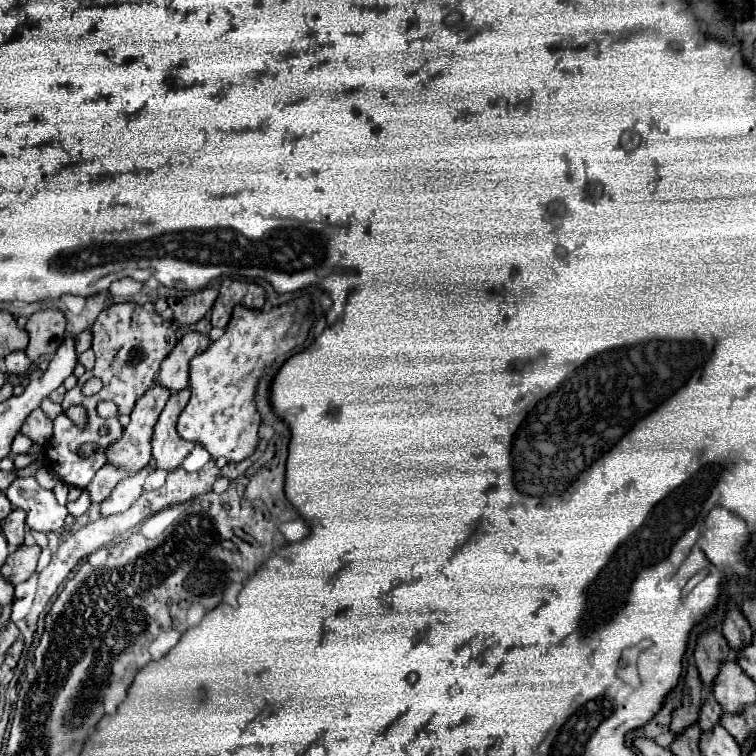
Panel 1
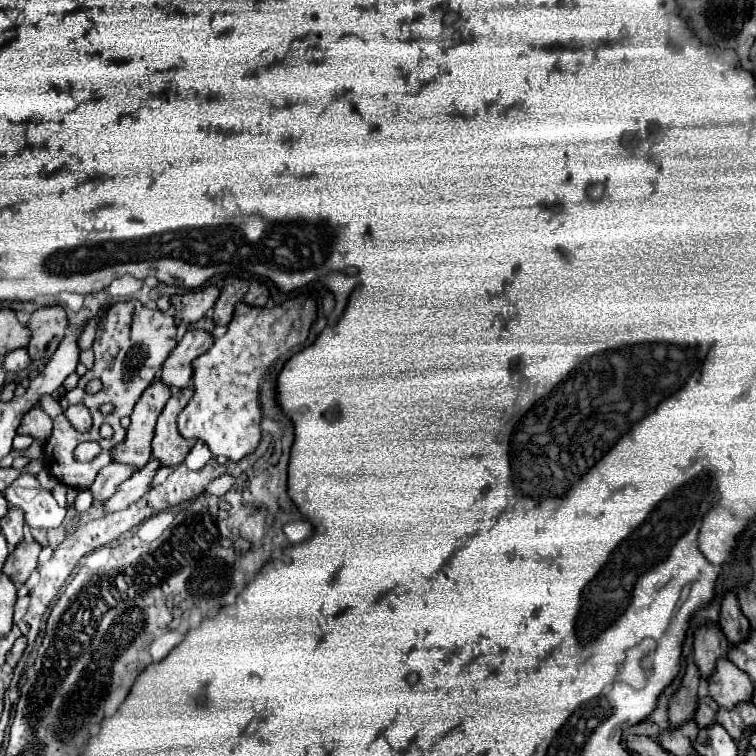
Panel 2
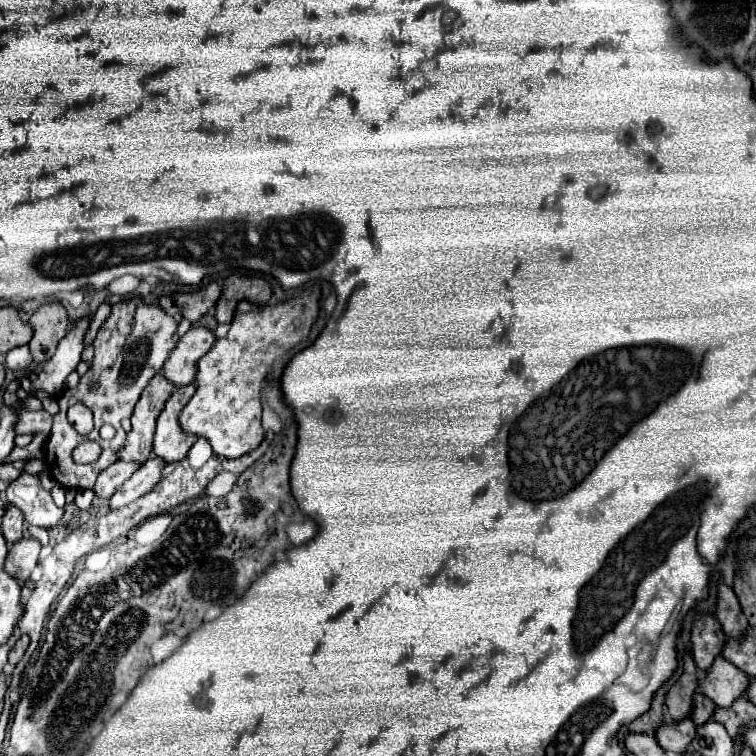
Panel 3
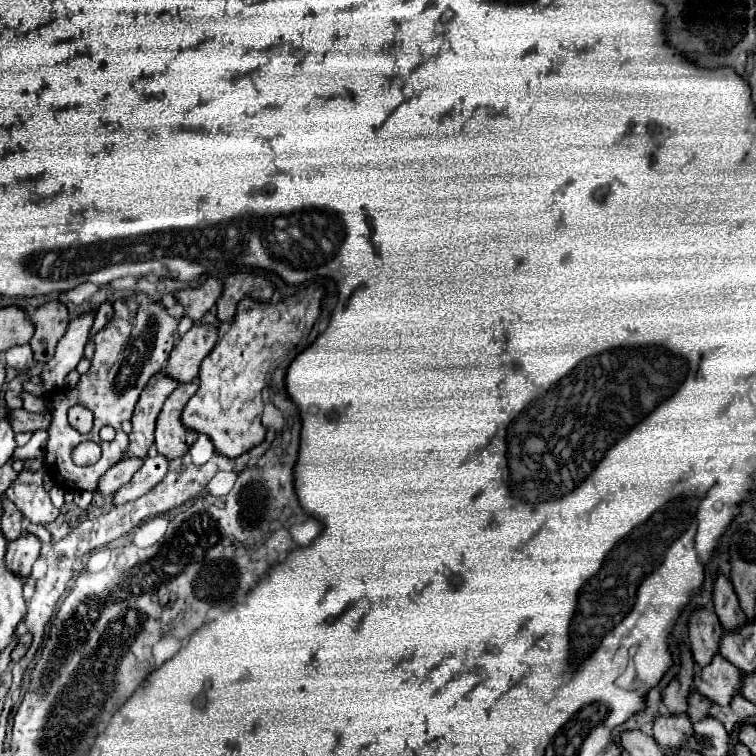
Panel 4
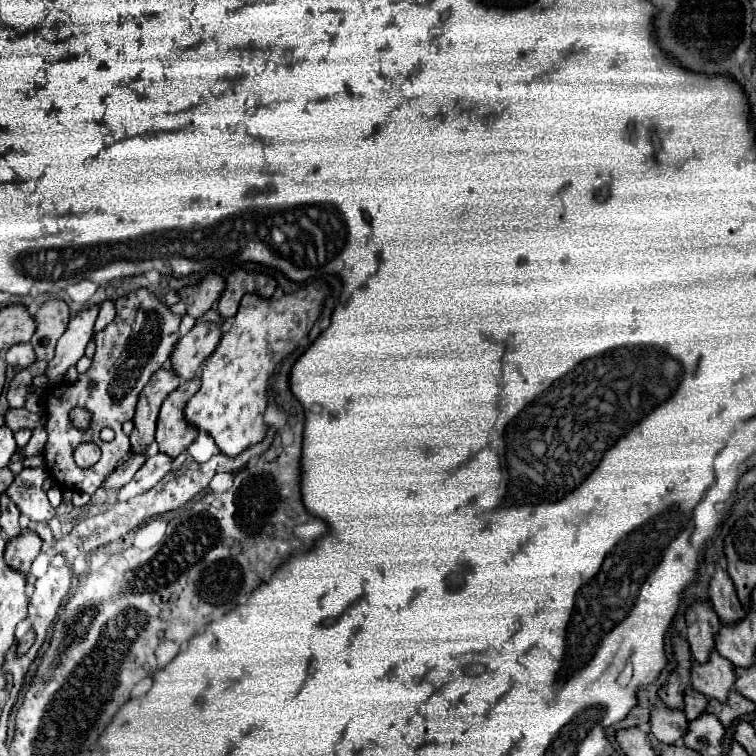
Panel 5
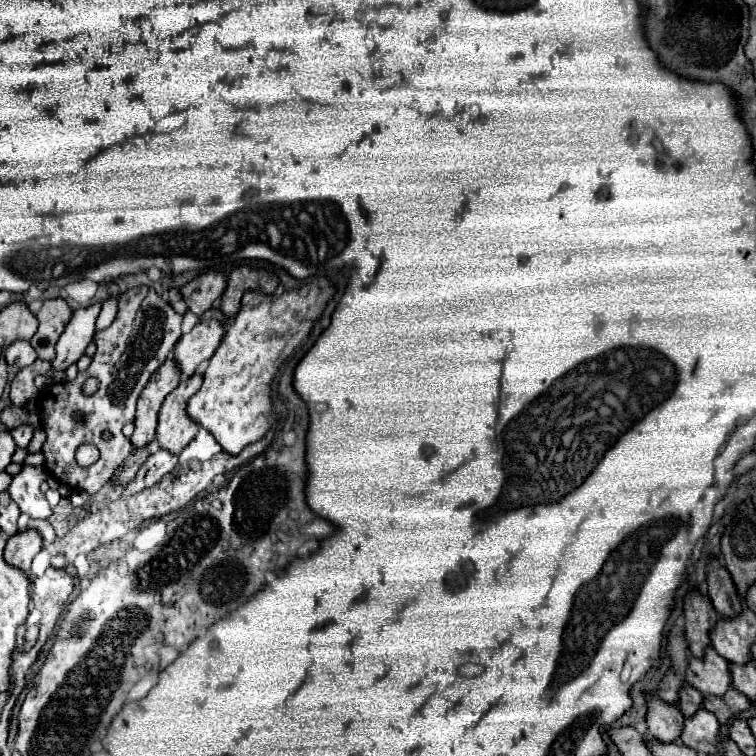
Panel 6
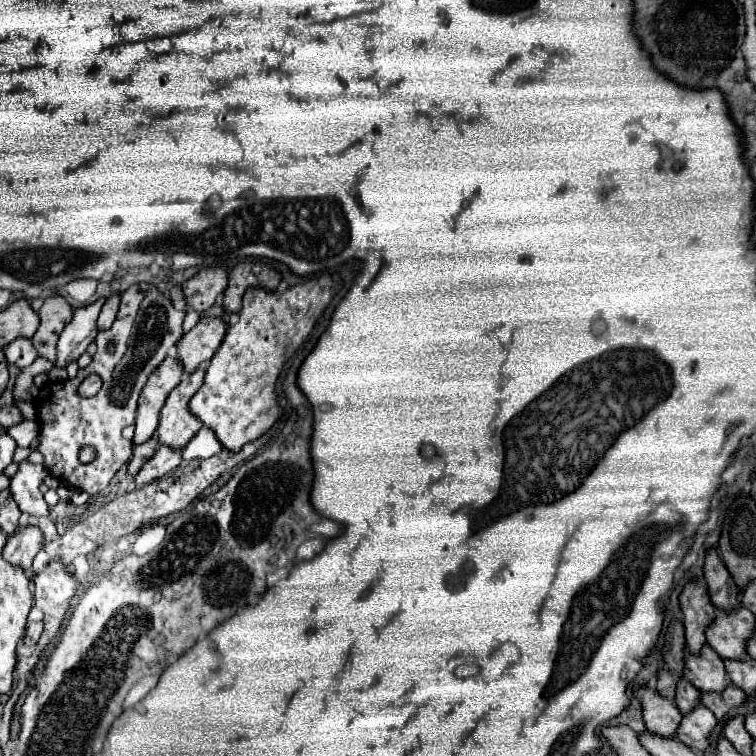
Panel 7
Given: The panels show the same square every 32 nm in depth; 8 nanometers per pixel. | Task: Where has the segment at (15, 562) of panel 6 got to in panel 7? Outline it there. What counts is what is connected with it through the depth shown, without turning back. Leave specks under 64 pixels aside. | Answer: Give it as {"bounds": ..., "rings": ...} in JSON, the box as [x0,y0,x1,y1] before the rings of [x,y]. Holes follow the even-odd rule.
{"bounds":[2,526,44,568],"rings":[[[24,526],[18,528],[6,542],[2,556],[6,562],[20,566],[20,568],[30,568],[34,556],[40,552],[44,542],[42,530],[38,526]]]}

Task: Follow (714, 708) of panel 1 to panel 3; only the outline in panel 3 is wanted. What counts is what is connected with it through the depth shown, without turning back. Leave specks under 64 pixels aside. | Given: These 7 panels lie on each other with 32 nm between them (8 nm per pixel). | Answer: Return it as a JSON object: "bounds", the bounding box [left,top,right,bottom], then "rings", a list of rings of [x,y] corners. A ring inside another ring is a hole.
{"bounds":[690,694,716,724],"rings":[[[694,694],[692,696],[692,712],[690,712],[690,718],[692,718],[692,722],[694,724],[704,724],[706,720],[710,720],[712,718],[712,710],[716,708],[716,704],[710,700],[710,698],[706,698],[704,694]]]}

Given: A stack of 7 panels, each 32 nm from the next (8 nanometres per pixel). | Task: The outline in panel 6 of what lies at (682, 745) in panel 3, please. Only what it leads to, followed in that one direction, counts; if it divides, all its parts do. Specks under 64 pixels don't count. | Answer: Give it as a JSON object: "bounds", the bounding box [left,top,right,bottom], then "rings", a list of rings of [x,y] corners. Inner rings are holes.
{"bounds":[646,694,684,742],"rings":[[[646,694],[648,712],[646,712],[646,724],[650,736],[662,740],[662,742],[674,742],[680,736],[684,716],[678,710],[678,706],[660,700],[654,694]]]}

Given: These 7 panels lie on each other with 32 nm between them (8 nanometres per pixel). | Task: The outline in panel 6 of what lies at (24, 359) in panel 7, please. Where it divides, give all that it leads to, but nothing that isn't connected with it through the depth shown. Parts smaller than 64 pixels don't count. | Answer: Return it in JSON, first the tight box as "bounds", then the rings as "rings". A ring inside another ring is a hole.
{"bounds":[4,340,38,368],"rings":[[[16,340],[16,342],[12,342],[8,348],[6,348],[6,352],[4,352],[4,356],[6,356],[6,362],[8,364],[14,364],[14,366],[18,366],[18,368],[24,368],[24,366],[30,366],[38,356],[36,356],[36,350],[30,346],[30,342],[28,340]]]}

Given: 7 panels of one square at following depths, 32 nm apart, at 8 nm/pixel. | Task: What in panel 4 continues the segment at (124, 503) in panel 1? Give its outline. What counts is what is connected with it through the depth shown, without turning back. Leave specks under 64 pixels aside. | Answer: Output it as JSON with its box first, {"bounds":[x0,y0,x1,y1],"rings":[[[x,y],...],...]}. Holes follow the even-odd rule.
{"bounds":[114,456,170,504],"rings":[[[154,456],[154,458],[146,458],[144,460],[144,466],[132,476],[132,480],[128,484],[124,484],[116,496],[114,496],[114,504],[124,504],[124,502],[130,502],[142,494],[146,494],[148,490],[152,490],[160,480],[162,476],[166,476],[168,472],[168,464],[170,460],[164,460],[164,456]]]}

